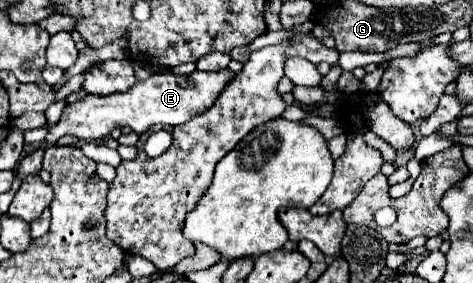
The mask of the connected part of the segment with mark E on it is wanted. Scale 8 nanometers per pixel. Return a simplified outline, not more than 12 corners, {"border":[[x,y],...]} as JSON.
{"border":[[231,69],[161,73],[65,107],[45,147],[115,127],[137,135],[205,113]]}

